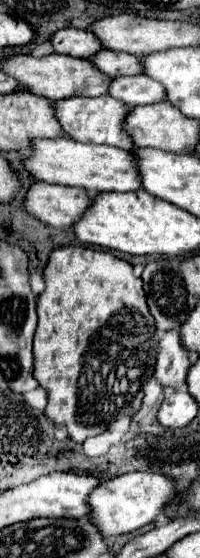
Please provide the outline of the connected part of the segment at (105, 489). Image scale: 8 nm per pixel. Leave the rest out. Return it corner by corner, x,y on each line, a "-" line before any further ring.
128,472
110,480
104,480
92,490
92,494
86,498
88,502
88,520
100,530
102,538
128,534
134,530
140,530
142,526
154,522
158,514
162,514
164,504
170,496
174,496
176,490
172,482
162,474
152,472

